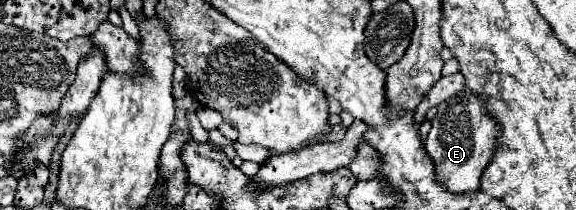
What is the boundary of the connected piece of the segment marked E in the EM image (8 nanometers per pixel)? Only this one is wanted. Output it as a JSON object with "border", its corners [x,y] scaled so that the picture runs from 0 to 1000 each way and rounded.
{"border":[[[804,424],[800,443],[759,510],[759,548],[748,576],[748,595],[752,605],[741,643],[738,719],[755,776],[755,833],[762,881],[769,881],[780,919],[828,919],[835,900],[832,843],[852,767],[859,662],[866,643],[866,614],[852,586],[842,500],[814,424]]]}

